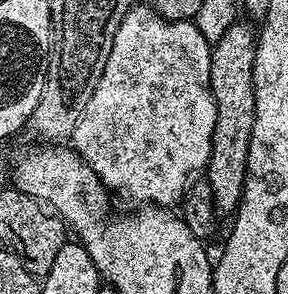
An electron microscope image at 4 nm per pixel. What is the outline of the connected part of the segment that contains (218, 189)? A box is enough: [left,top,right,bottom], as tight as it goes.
[205,19,257,214]

